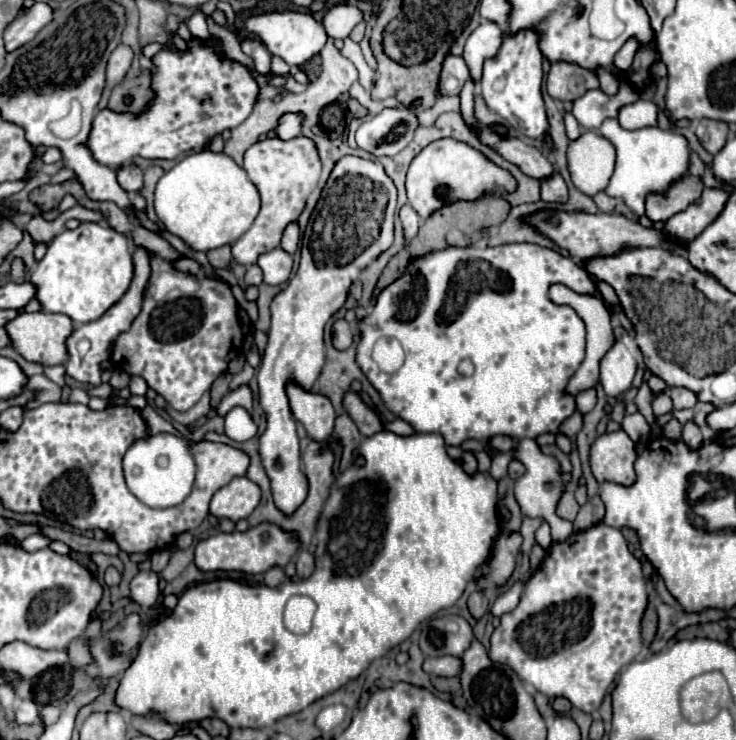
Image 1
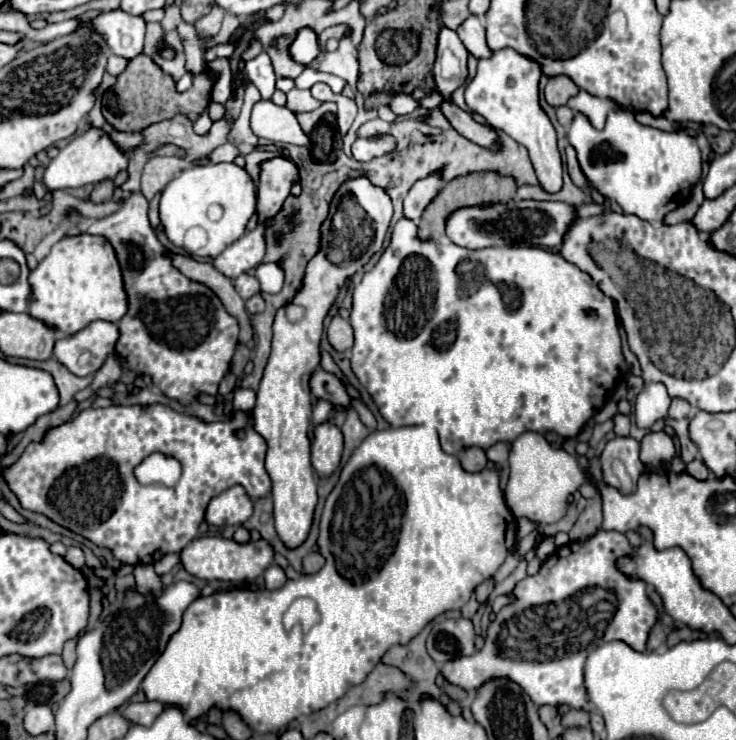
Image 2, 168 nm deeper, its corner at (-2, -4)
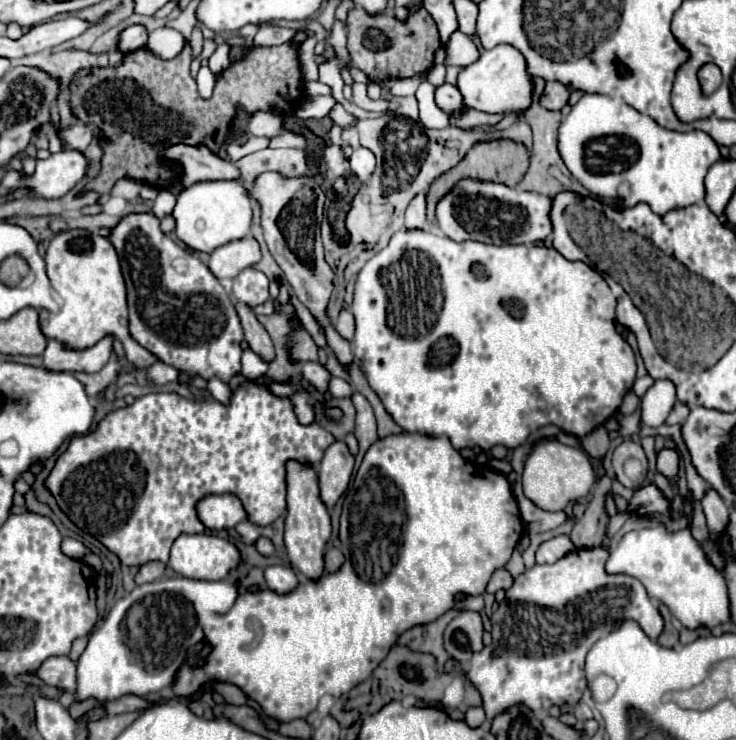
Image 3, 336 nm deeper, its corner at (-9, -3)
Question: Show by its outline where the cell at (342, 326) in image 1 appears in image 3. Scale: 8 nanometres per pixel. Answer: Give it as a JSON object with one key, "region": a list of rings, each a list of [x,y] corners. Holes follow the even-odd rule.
{"region":[[[341,309],[339,319],[337,319],[337,323],[335,323],[335,329],[337,329],[337,333],[339,333],[343,339],[353,341],[353,335],[355,335],[355,317],[353,317],[353,313],[351,313],[349,309]]]}

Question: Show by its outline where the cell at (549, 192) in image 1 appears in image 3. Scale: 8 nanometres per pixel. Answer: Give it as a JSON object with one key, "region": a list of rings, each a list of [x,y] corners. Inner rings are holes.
{"region":[[[497,45],[495,49],[483,51],[481,57],[473,63],[467,65],[459,77],[457,77],[457,87],[463,93],[463,101],[467,107],[483,111],[483,113],[517,113],[531,107],[533,101],[533,79],[527,71],[527,61],[525,57],[511,45]]]}

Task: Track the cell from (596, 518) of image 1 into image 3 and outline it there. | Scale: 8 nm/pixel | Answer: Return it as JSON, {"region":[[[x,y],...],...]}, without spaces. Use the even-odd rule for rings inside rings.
{"region":[[[603,475],[591,489],[593,499],[585,511],[585,515],[575,523],[571,531],[571,541],[577,549],[587,549],[587,547],[599,547],[605,539],[609,515],[605,509],[605,497],[611,491],[611,479]]]}

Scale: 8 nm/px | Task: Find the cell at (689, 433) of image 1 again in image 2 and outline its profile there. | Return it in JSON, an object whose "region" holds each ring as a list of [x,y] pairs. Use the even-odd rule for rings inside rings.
{"region":[[[694,460],[694,462],[690,462],[688,466],[686,466],[686,472],[690,474],[690,476],[694,476],[696,480],[710,480],[712,478],[712,474],[710,474],[710,470],[700,462],[700,460]]]}

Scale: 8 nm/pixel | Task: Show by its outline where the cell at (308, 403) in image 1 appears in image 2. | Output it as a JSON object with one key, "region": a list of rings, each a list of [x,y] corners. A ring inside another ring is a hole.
{"region":[[[330,422],[316,426],[312,442],[312,466],[318,478],[330,478],[340,464],[340,456],[342,456],[342,432]]]}

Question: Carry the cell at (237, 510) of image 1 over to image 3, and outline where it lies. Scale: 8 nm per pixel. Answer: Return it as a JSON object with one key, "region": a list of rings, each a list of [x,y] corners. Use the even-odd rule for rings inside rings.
{"region":[[[231,493],[209,495],[201,499],[197,505],[197,513],[207,529],[231,529],[247,519],[243,503]]]}

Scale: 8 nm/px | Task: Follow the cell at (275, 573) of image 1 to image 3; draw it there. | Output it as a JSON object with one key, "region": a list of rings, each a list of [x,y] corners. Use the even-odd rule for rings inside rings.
{"region":[[[273,565],[265,569],[265,581],[267,587],[275,593],[289,593],[297,587],[297,575],[291,567],[285,565]]]}

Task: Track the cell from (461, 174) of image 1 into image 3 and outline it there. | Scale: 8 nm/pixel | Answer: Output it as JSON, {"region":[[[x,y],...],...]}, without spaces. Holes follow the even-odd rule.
{"region":[[[419,193],[407,207],[405,211],[405,227],[407,229],[423,229],[425,227],[425,205],[427,205],[427,199],[425,199],[425,193]]]}

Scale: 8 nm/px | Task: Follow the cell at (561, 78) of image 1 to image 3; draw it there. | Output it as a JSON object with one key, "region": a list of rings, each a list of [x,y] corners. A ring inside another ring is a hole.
{"region":[[[549,81],[545,85],[545,95],[541,99],[543,107],[547,109],[561,109],[569,101],[569,89],[559,81]]]}

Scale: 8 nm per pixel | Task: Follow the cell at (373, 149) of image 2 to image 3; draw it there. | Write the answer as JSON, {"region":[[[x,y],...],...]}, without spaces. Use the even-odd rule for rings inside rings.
{"region":[[[357,147],[351,155],[351,173],[359,177],[359,181],[367,181],[375,169],[375,155],[367,147]]]}

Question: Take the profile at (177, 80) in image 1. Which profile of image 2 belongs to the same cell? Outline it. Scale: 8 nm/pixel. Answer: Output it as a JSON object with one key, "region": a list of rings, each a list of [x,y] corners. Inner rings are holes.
{"region":[[[90,128],[86,132],[78,132],[76,138],[66,144],[56,158],[50,160],[50,166],[44,168],[44,186],[48,190],[64,190],[64,188],[78,188],[84,184],[96,184],[106,178],[114,180],[120,170],[126,170],[128,158],[116,148],[116,144],[98,128]]]}

